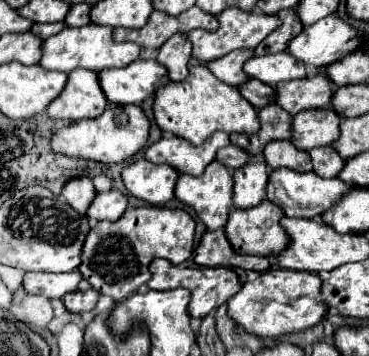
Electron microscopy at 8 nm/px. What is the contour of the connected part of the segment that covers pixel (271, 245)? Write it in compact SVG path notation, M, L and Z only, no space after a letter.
M267 199L251 209L231 209L225 225L225 235L239 255L275 255L287 247L287 233L279 225L281 217L283 211L279 211L279 207Z

